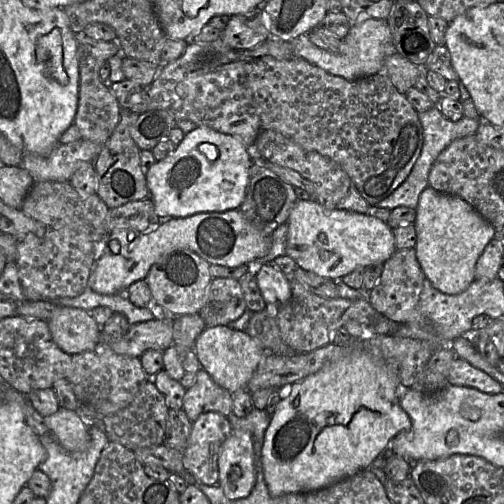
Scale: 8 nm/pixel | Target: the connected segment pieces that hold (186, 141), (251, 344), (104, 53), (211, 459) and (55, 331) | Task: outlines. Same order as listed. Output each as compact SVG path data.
M206 126L185 134L182 142L165 159L146 169L150 199L159 217L184 218L197 213L239 209L249 185L252 155L234 136Z
M229 326L206 327L197 337L194 346L195 353L211 378L230 393L247 389L247 384L256 372L265 356L262 346L245 331L235 330Z
M83 33L75 34L79 59L79 99L73 121L79 132L80 140L90 140L105 144L119 123L122 109L109 86L100 79L100 69L120 51L116 42L95 40Z
M219 412L202 413L193 423L185 447L183 464L197 482L215 485L219 480L218 458L231 433L227 417Z
M59 306L47 323L53 341L70 355L93 350L101 340L101 327L81 308Z

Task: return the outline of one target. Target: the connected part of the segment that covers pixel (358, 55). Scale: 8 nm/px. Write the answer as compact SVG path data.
M369 19L352 25L348 34L342 39L342 43L339 53L331 53L313 45L306 35L291 41L296 57L346 80L357 80L380 73L383 70L386 57L395 53L393 52L390 31L385 19Z

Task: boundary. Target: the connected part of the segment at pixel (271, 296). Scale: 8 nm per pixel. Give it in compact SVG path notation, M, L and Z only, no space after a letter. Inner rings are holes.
M257 262L255 275L257 284L268 306L278 307L292 296L290 277L270 263Z

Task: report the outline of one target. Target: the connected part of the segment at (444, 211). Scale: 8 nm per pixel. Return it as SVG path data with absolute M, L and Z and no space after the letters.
M428 186L419 198L414 222L417 240L414 247L425 277L437 290L455 295L466 290L475 281L477 262L487 244L496 236L497 229L485 220L468 202L460 197L440 193Z

